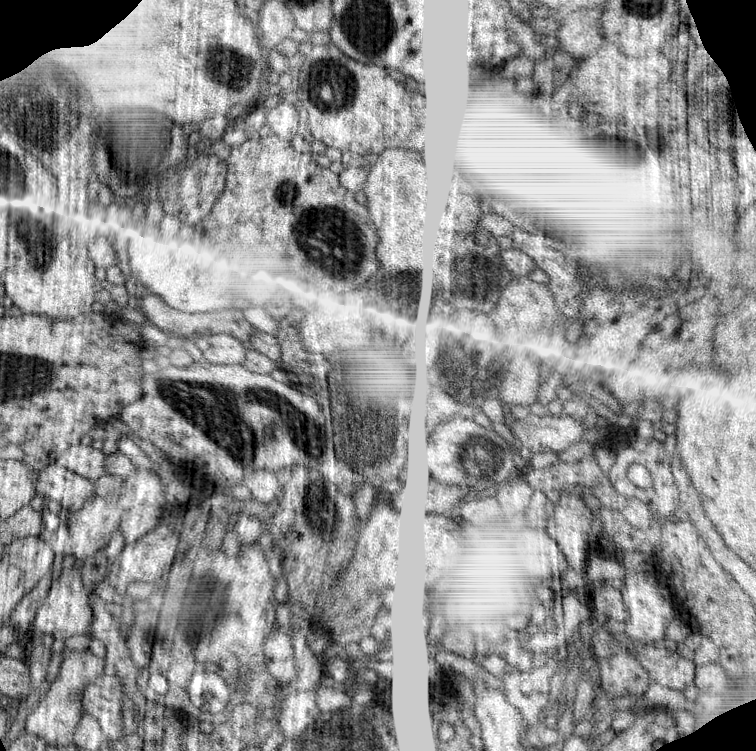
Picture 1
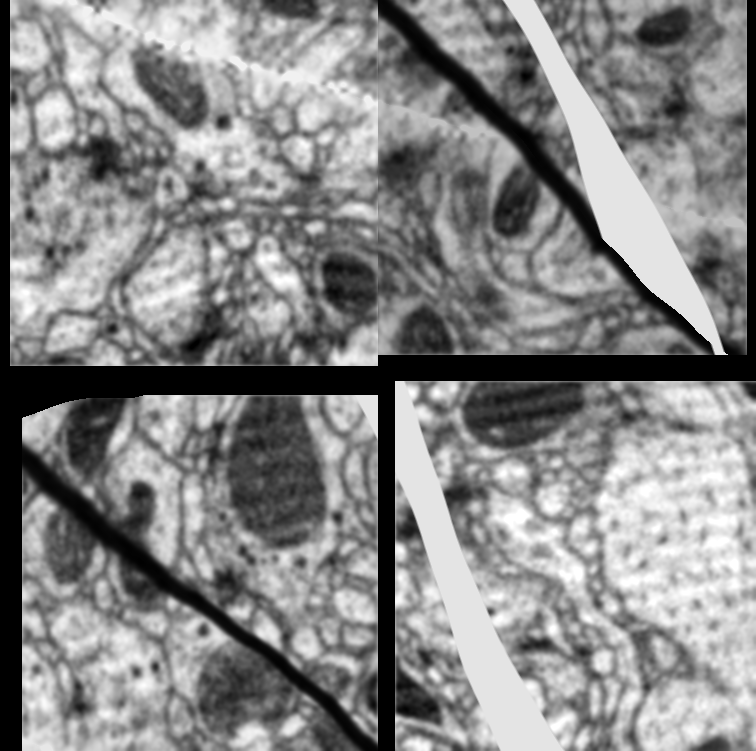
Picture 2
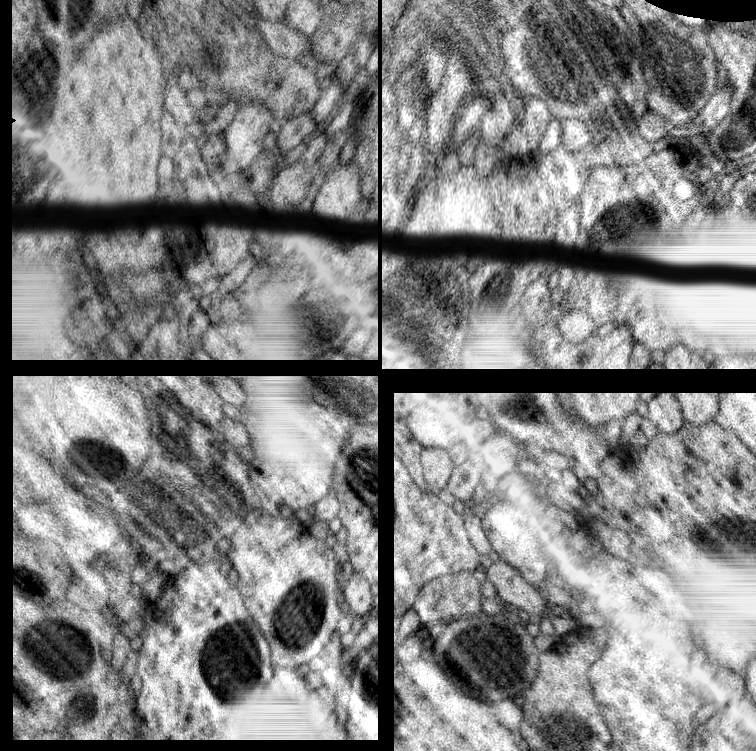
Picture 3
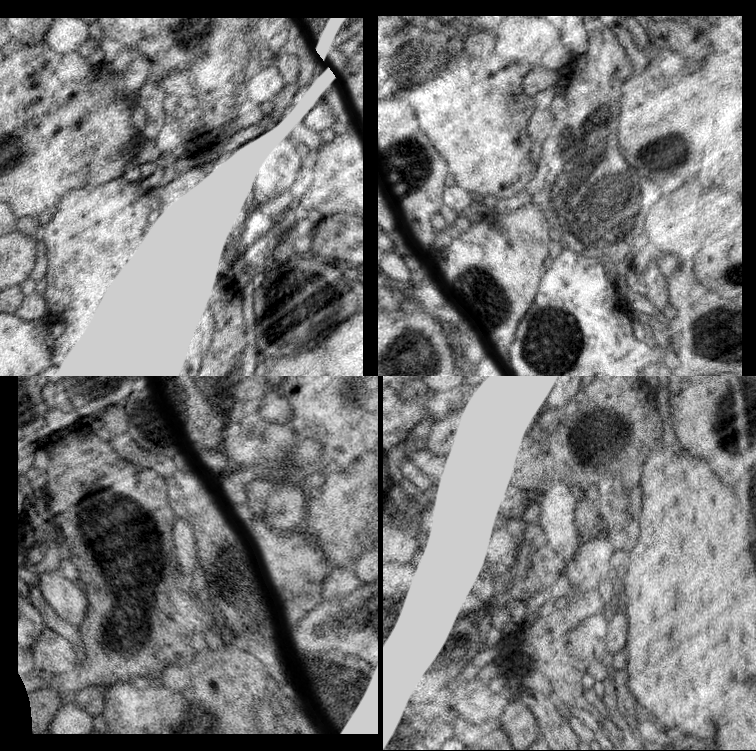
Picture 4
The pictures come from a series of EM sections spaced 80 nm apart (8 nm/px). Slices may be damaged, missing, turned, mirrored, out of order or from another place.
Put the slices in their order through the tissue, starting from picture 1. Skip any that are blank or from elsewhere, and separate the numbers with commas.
1, 3, 4, 2

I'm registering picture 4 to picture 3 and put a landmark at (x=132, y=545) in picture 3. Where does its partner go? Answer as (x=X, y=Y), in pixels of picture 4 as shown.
(x=638, y=239)

